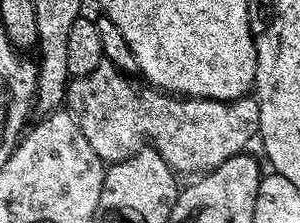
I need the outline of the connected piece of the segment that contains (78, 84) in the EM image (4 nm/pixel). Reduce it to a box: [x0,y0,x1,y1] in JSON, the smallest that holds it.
[66,59,259,174]

